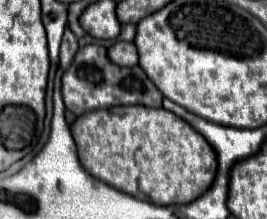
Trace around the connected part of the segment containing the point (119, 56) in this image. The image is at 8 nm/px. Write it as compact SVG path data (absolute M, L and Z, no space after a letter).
M115 42L109 48L109 58L119 66L137 66L137 48L133 42Z

